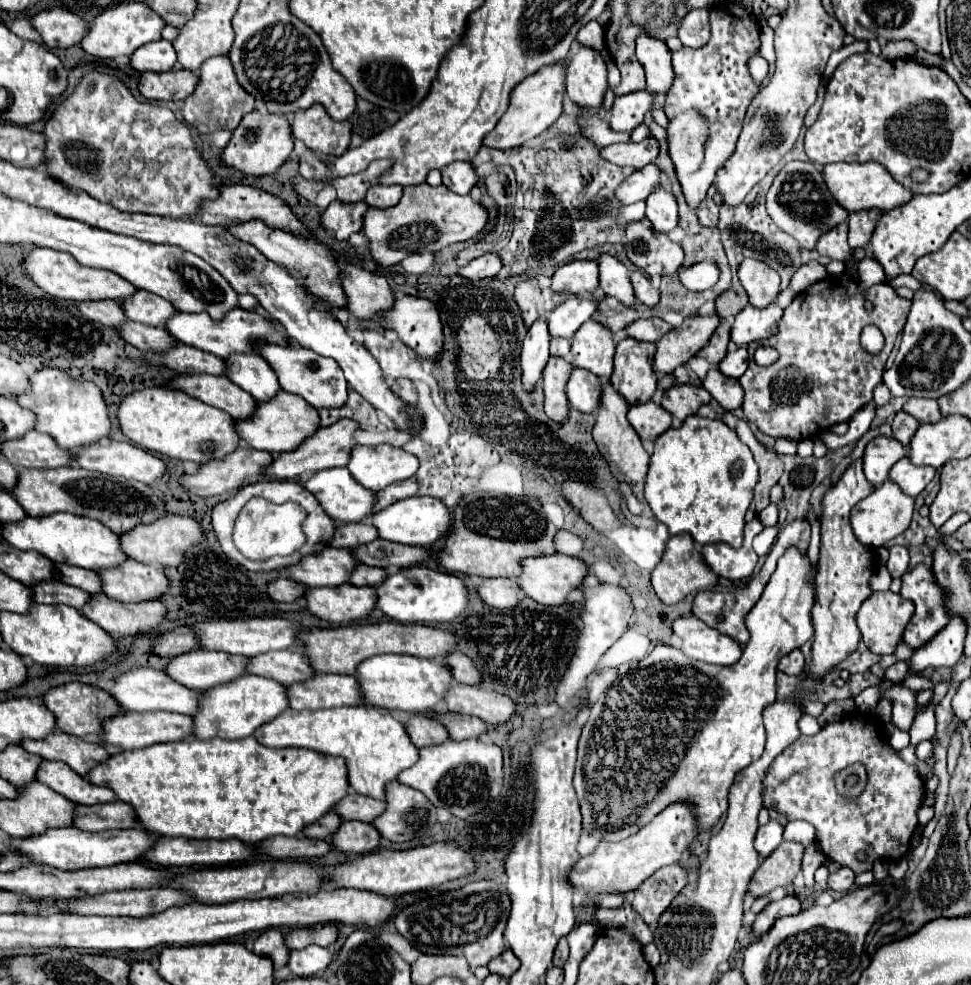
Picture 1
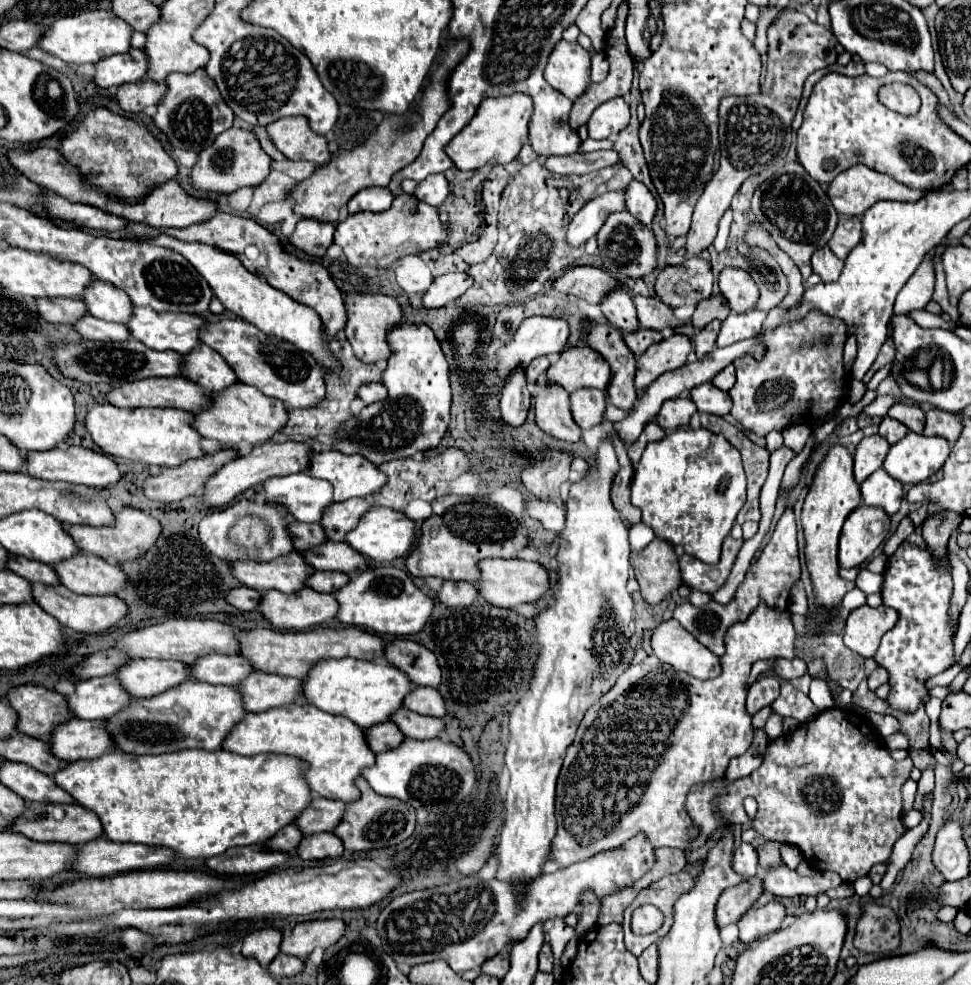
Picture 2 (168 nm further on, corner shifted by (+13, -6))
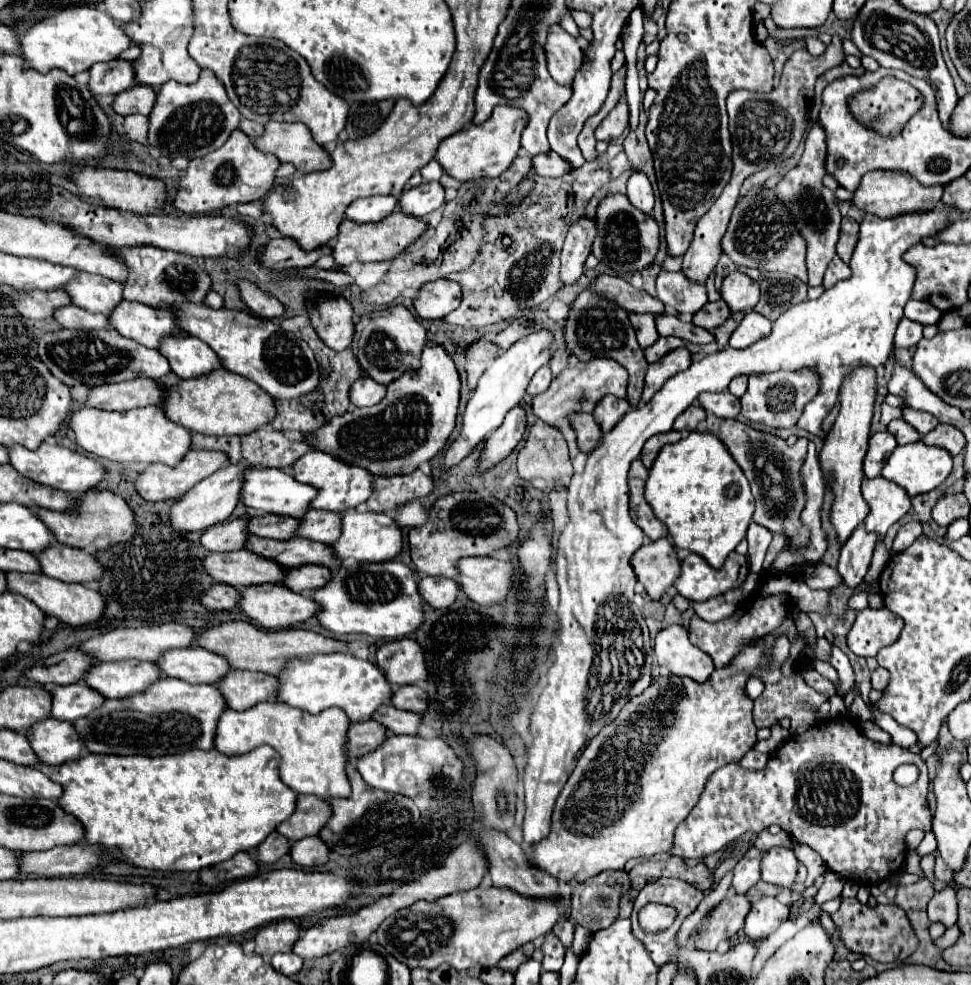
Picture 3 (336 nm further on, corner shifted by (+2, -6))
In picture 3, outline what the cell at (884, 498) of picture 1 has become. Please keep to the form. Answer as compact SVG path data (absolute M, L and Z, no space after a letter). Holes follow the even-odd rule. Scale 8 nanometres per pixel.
M858 526L854 534L846 540L838 560L838 574L842 576L842 584L848 588L856 588L864 574L868 572L872 552L876 546L876 536L868 534L864 526Z

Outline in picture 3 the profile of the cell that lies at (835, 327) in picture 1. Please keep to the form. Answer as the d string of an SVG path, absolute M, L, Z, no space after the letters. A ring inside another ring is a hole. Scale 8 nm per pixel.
M802 370L800 374L792 372L776 372L776 374L752 374L748 382L746 394L740 398L742 416L752 422L762 422L774 428L792 428L802 416L804 406L816 396L818 378L810 370Z

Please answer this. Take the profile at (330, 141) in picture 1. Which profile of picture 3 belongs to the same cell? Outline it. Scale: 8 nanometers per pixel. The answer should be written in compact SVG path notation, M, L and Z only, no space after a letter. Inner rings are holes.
M268 122L264 134L254 140L254 146L260 152L274 154L282 164L292 164L298 172L316 172L330 166L330 156L322 146L312 142L306 126L286 124L286 122Z

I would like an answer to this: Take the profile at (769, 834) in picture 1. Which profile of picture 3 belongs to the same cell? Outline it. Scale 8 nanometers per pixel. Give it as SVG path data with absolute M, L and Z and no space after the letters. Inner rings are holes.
M744 856L734 868L732 890L736 894L746 894L760 880L760 858Z

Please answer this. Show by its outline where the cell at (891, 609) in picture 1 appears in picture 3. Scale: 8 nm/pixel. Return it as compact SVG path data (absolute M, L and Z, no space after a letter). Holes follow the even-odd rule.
M864 608L858 612L852 630L848 632L848 648L862 658L876 656L880 648L890 646L900 636L904 622L896 618L890 610Z

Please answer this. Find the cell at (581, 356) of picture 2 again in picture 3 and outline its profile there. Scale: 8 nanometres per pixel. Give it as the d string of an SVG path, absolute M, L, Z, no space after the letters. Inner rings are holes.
M594 358L592 362L578 362L574 368L562 370L560 376L556 376L550 384L550 388L544 394L538 394L532 398L532 412L542 422L558 428L570 448L570 456L574 458L580 450L576 444L576 434L570 426L570 412L592 412L594 406L606 396L612 394L616 398L626 398L626 386L628 386L628 372L614 360L608 358Z

